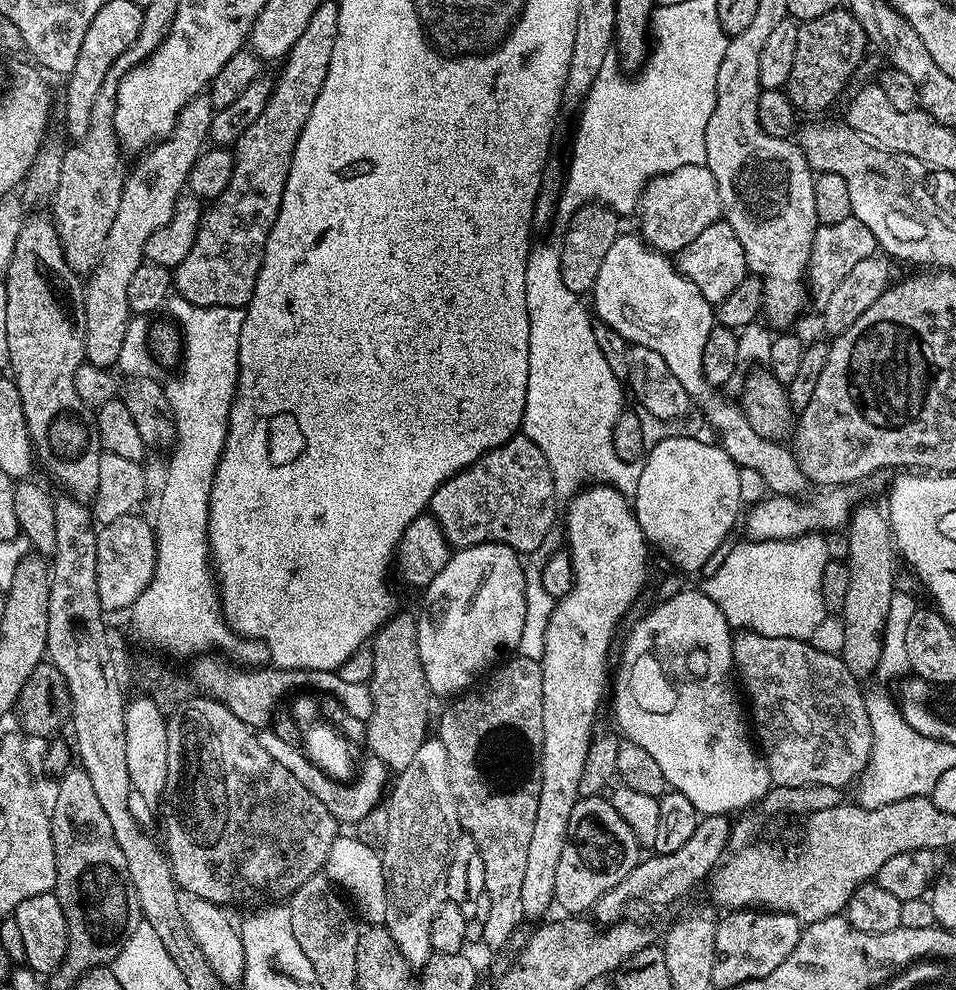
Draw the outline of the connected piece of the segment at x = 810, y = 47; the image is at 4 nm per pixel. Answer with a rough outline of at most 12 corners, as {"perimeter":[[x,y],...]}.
{"perimeter":[[841,6],[797,27],[786,91],[824,112],[864,56]]}

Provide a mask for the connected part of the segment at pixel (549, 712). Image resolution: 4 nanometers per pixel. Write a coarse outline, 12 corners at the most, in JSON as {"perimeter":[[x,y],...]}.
{"perimeter":[[625,493],[563,513],[573,584],[539,660],[541,793],[520,902],[547,917],[620,619],[650,543]]}

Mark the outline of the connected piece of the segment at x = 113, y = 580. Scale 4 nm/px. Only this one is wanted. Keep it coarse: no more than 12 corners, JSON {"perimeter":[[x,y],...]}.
{"perimeter":[[140,514],[96,533],[98,602],[131,609],[150,586],[156,534]]}

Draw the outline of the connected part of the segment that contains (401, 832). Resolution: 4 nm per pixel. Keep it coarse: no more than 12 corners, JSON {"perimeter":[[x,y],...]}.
{"perimeter":[[442,742],[386,796],[383,927],[409,969],[433,953],[462,832]]}

